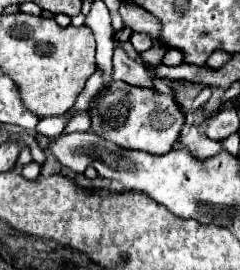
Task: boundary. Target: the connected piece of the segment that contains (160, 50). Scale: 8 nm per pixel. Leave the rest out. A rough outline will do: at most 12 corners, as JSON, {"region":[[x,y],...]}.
{"region":[[160,41],[140,54],[146,67],[162,64],[166,48]]}

